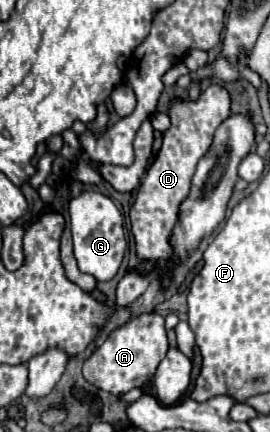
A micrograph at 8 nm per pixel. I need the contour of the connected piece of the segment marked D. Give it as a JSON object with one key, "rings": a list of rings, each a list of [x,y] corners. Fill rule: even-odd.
{"rings":[[[210,84],[198,100],[174,98],[168,104],[170,128],[162,134],[162,148],[148,168],[136,192],[134,206],[130,208],[132,234],[136,242],[136,256],[140,260],[164,260],[174,252],[172,230],[178,222],[180,204],[190,194],[190,182],[196,172],[198,160],[208,152],[214,130],[230,116],[230,96],[220,84]]]}

